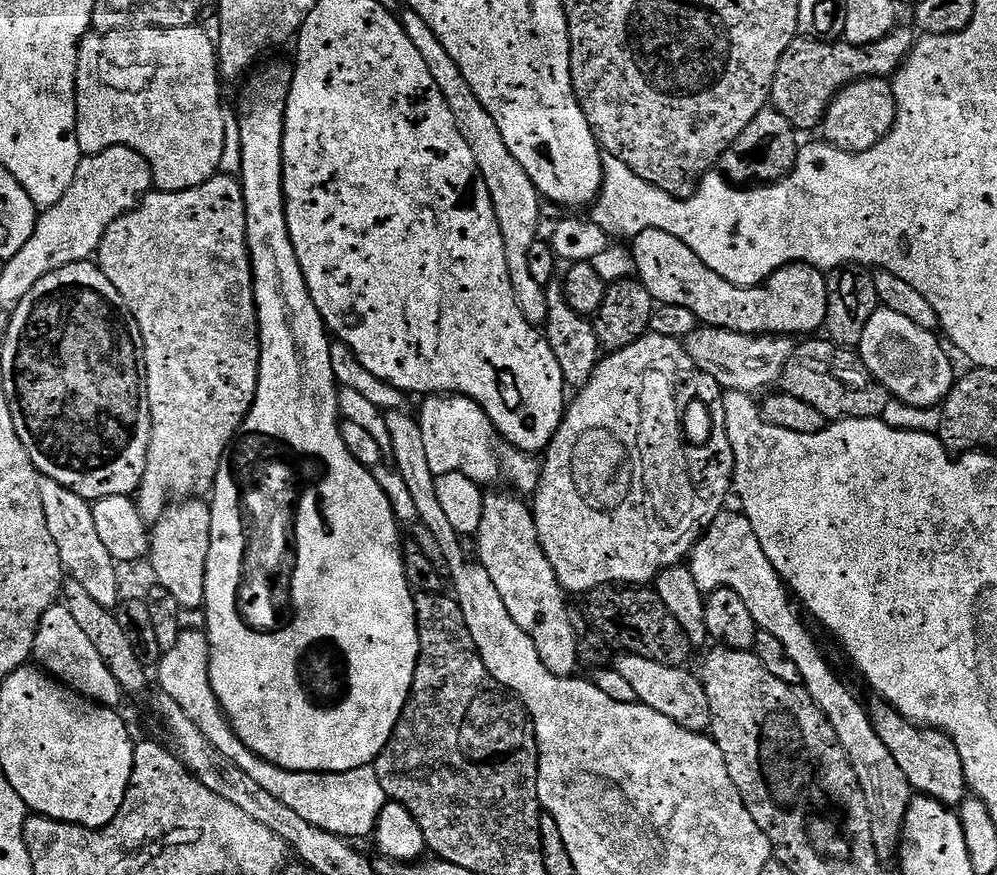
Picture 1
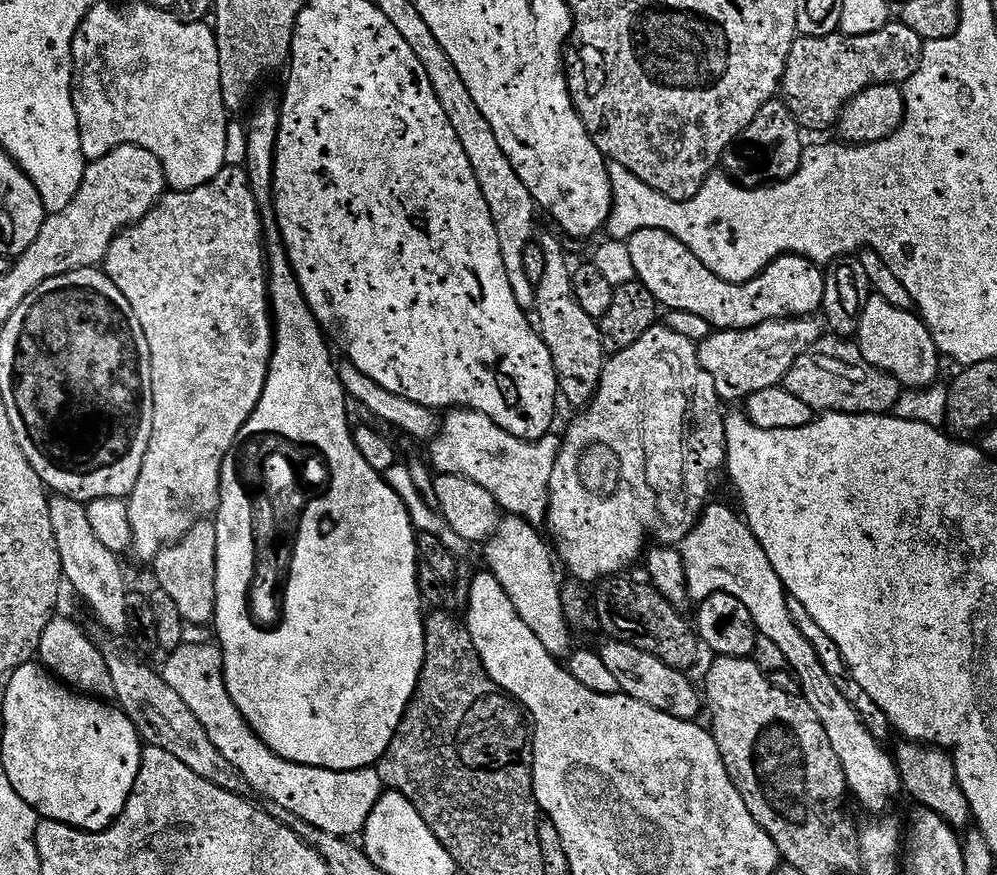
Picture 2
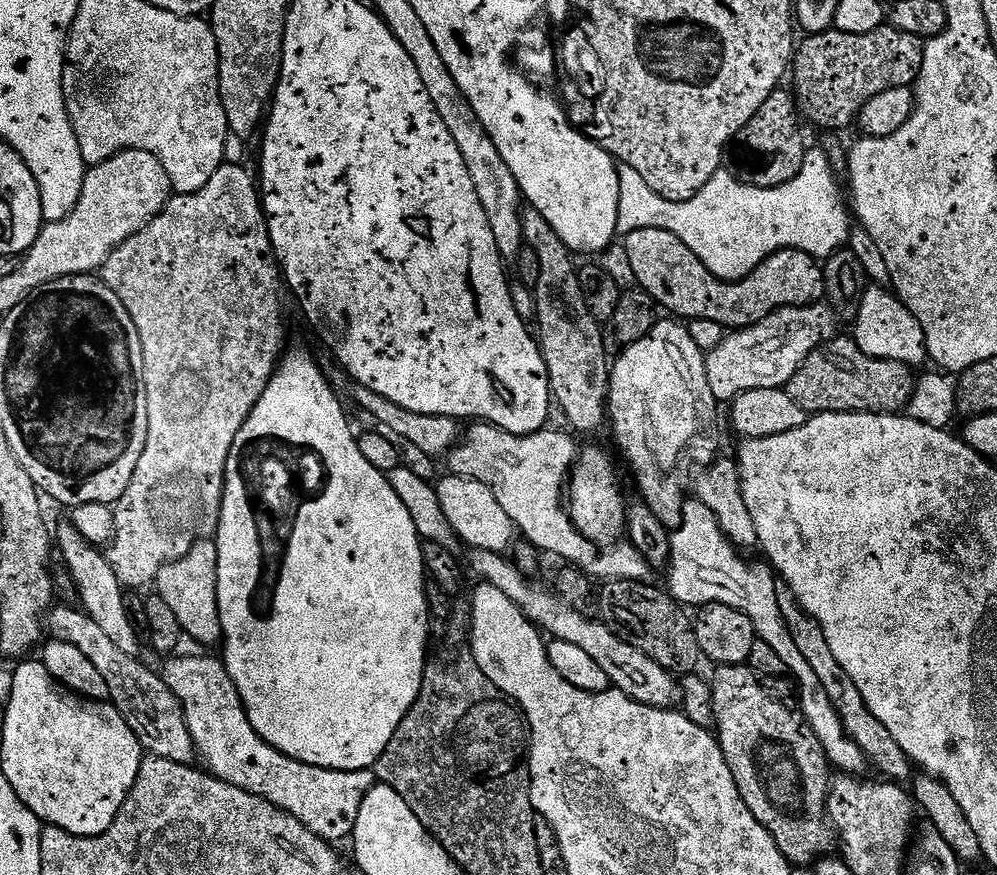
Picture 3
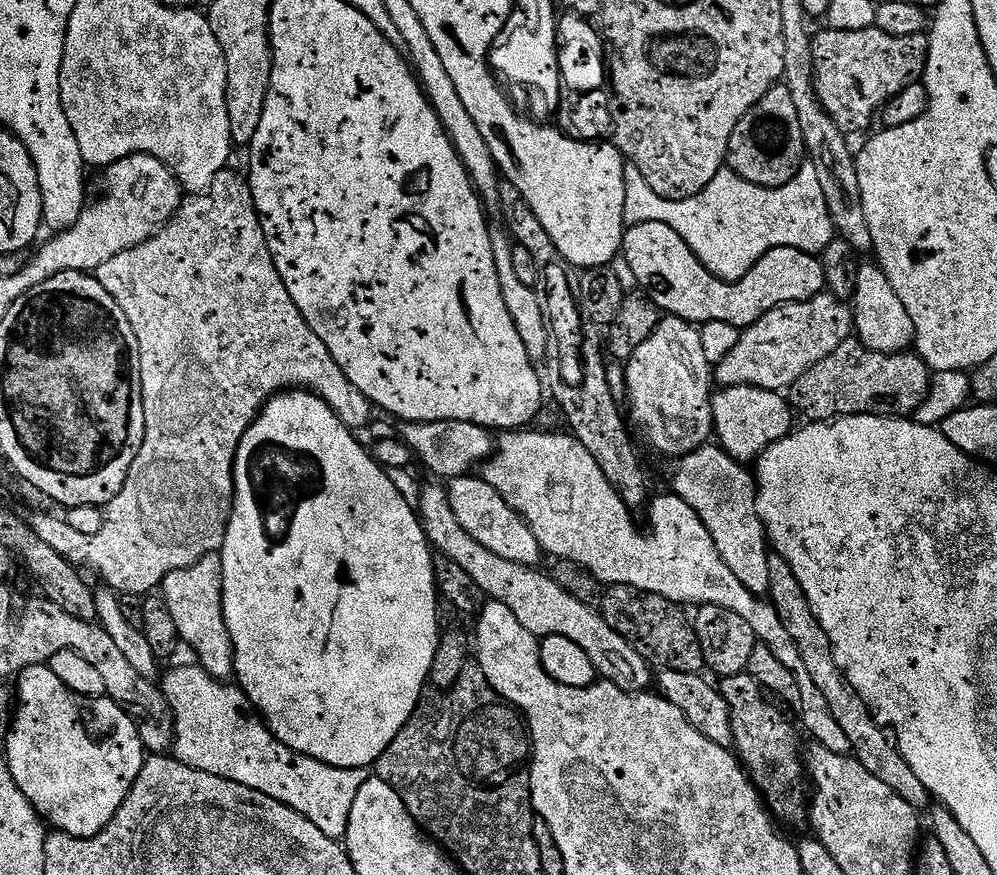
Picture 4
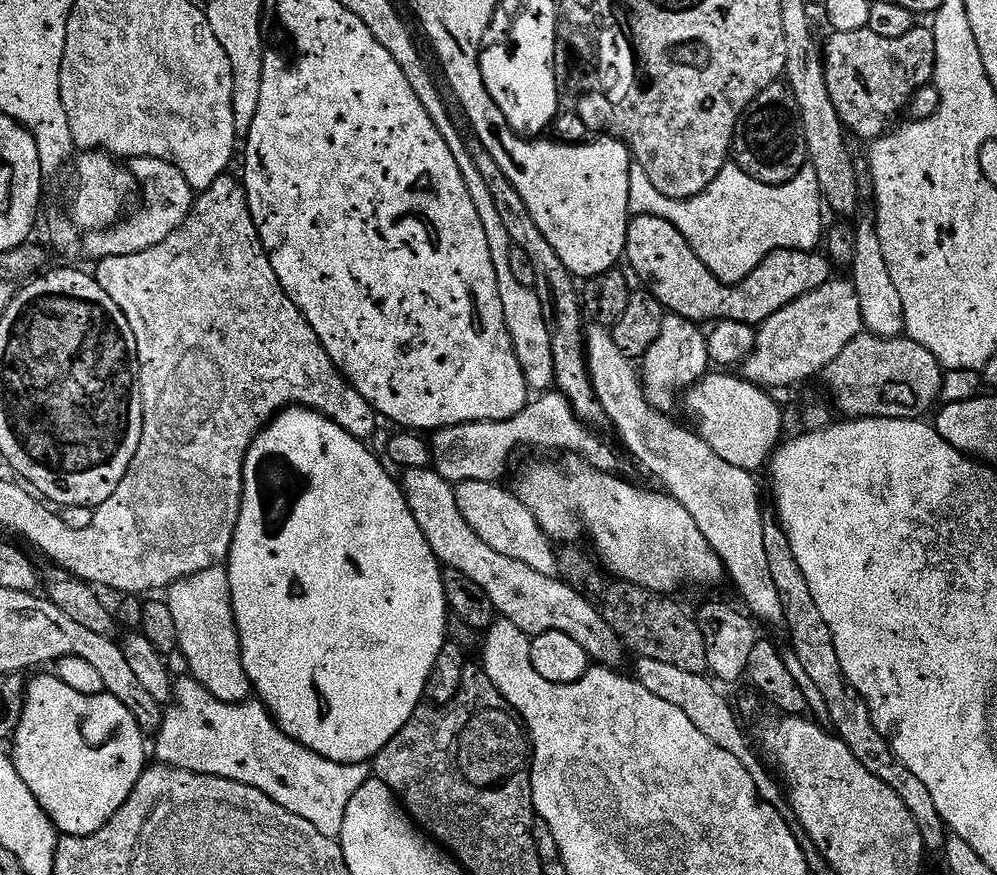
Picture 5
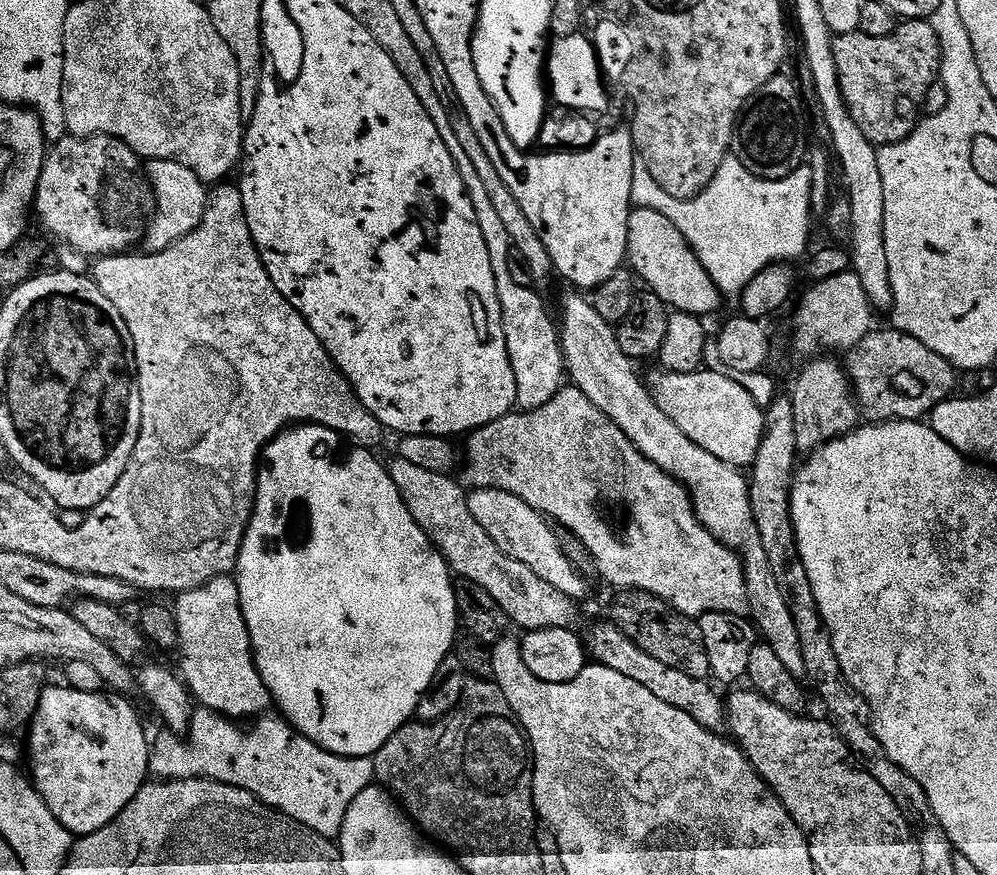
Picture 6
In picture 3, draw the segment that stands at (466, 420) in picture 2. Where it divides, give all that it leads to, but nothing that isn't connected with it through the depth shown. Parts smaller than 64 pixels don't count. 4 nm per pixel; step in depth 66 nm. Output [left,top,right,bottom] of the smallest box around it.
[446,422,650,582]

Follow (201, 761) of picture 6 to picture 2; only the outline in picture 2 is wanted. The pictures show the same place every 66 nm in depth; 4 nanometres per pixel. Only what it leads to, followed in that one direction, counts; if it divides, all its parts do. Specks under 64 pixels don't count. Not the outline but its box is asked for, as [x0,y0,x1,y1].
[162,642,382,838]

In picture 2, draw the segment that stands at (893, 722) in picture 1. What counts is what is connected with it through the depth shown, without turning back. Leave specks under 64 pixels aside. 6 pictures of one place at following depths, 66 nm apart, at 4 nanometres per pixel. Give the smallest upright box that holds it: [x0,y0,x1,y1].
[894,742,972,829]

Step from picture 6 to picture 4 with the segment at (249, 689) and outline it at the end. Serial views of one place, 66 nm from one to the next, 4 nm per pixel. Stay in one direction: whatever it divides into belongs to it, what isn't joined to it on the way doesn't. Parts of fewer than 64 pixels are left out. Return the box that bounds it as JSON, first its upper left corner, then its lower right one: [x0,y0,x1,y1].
[162,552,234,681]

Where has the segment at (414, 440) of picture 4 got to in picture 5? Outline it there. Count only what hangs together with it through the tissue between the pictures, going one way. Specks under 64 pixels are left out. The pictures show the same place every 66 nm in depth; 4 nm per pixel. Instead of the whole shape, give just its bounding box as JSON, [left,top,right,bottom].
[430,390,616,485]

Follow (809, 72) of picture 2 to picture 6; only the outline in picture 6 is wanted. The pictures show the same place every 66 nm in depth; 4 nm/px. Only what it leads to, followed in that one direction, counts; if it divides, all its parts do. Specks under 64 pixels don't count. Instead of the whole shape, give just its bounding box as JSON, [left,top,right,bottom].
[832,19,940,146]

